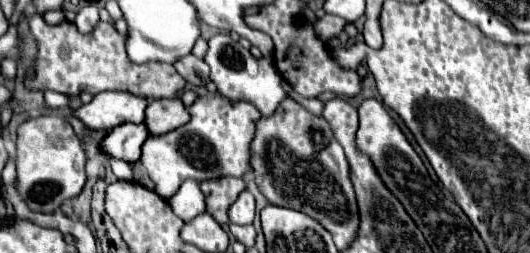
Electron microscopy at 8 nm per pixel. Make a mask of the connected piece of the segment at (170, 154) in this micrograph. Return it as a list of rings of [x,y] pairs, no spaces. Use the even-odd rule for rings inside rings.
[[[203,96],[189,106],[191,120],[161,136],[149,136],[141,146],[139,162],[157,184],[157,192],[163,198],[171,198],[183,180],[193,178],[197,182],[221,178],[221,176],[243,176],[251,170],[249,144],[255,134],[255,120],[261,118],[257,108],[249,102],[229,102],[223,96]]]

